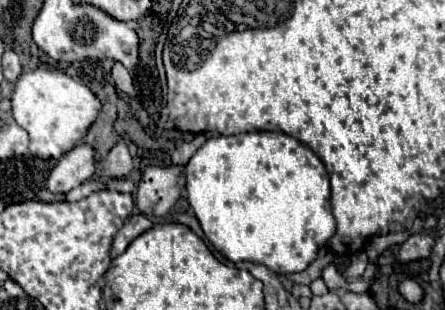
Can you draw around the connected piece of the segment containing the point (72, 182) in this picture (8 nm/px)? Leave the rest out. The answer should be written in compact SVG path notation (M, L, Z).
M78 144L72 152L68 152L56 168L50 172L46 188L52 194L66 194L72 188L80 186L96 172L96 158L94 148L90 144Z

